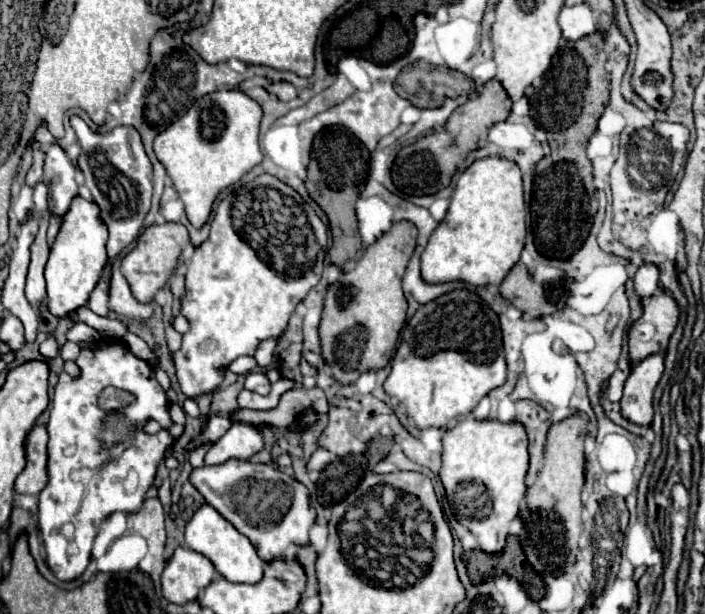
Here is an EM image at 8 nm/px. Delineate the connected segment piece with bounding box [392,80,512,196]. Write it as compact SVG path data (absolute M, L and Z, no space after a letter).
M498 80L486 82L484 90L476 98L466 100L452 112L452 116L448 118L448 122L444 126L444 132L428 134L422 140L404 146L398 152L394 166L392 166L392 180L394 180L396 188L408 196L434 194L434 192L446 188L450 184L458 164L472 150L482 148L486 144L490 126L508 118L510 106L512 106L512 100L510 100L508 92L504 92L504 86Z

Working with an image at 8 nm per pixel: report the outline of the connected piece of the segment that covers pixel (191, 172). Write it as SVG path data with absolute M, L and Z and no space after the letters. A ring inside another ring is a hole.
M216 90L208 96L202 96L180 120L170 124L164 132L160 132L160 136L156 136L154 152L158 160L166 166L166 172L170 174L174 188L180 194L180 200L184 202L192 226L200 228L208 220L212 204L222 188L232 186L248 170L262 162L262 152L258 146L260 120L262 108L256 100L244 96L244 92L240 90ZM212 106L220 108L226 120L224 130L212 140L206 140L200 132L200 114L204 108Z

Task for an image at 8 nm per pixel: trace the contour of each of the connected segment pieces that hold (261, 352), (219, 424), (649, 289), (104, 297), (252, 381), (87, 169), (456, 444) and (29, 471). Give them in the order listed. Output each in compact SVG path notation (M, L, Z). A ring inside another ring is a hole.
M268 338L268 340L264 340L264 342L258 346L254 358L256 358L256 362L258 362L262 368L268 368L268 366L270 366L270 362L272 362L272 358L274 358L274 350L276 350L278 340L280 340L280 338Z
M212 415L210 420L208 420L208 428L202 434L198 434L198 438L194 440L194 444L190 444L190 446L198 446L202 442L212 442L214 444L231 425L232 421L229 418Z
M642 264L634 276L634 284L636 284L636 292L646 298L646 296L652 296L658 286L660 286L660 270L656 268L656 264Z
M98 282L98 286L94 288L94 292L90 296L90 302L88 302L88 308L98 316L108 314L108 294L106 294L104 282Z
M248 374L245 378L244 388L250 392L258 392L266 396L270 392L270 382L266 380L264 374Z
M72 116L70 124L82 146L78 166L84 172L92 200L102 210L102 220L108 226L108 260L114 260L142 230L152 198L152 162L144 152L140 132L132 126L118 126L106 134L94 132L80 116Z
M472 416L444 430L442 436L442 468L440 480L456 520L466 526L488 554L506 546L508 524L518 516L520 502L526 496L526 472L530 466L528 434L520 422L476 420Z
M34 426L26 440L26 468L16 478L14 490L18 494L40 494L48 484L48 434L44 426Z

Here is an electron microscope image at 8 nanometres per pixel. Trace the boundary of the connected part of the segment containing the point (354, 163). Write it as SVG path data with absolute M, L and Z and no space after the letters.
M330 126L330 128L324 128L314 138L312 152L310 152L310 164L308 164L308 176L306 176L306 190L328 216L330 230L332 230L332 242L334 242L328 254L334 264L352 260L356 252L362 248L354 204L360 192L364 190L364 184L368 178L368 160L370 160L368 150L346 128Z

